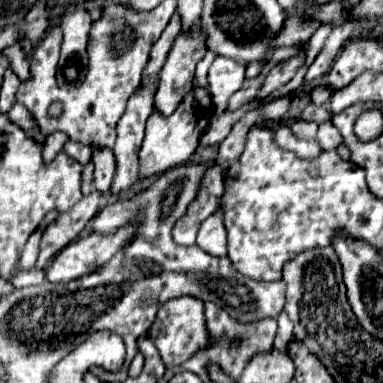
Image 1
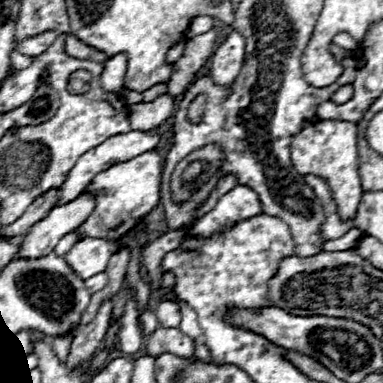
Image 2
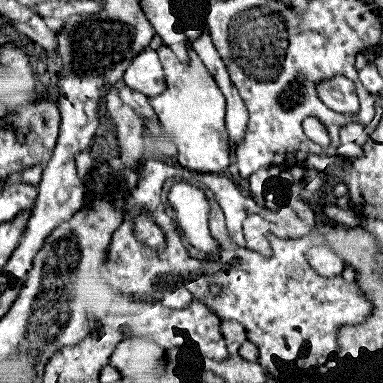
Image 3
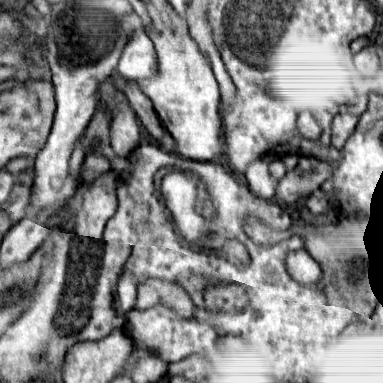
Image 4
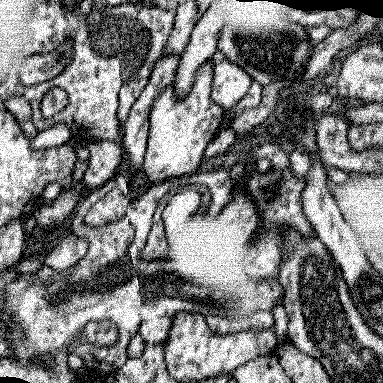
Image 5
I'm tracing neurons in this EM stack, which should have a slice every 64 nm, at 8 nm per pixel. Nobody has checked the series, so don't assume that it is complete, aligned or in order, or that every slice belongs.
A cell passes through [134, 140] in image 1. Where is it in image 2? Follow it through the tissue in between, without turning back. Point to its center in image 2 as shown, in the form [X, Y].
[115, 149]

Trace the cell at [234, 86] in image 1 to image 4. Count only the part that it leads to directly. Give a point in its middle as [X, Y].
[138, 60]

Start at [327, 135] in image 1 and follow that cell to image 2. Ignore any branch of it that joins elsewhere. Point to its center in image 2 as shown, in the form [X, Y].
[172, 340]

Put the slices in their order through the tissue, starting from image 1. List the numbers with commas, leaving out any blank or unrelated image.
1, 2, 5, 3, 4

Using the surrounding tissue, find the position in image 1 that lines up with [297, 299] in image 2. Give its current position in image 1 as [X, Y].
[322, 264]

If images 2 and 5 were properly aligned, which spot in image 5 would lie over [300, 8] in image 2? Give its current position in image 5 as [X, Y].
[40, 332]

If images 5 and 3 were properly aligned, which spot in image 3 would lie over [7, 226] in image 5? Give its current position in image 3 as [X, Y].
[381, 232]

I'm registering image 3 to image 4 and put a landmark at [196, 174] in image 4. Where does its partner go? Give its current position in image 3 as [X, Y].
[202, 186]

